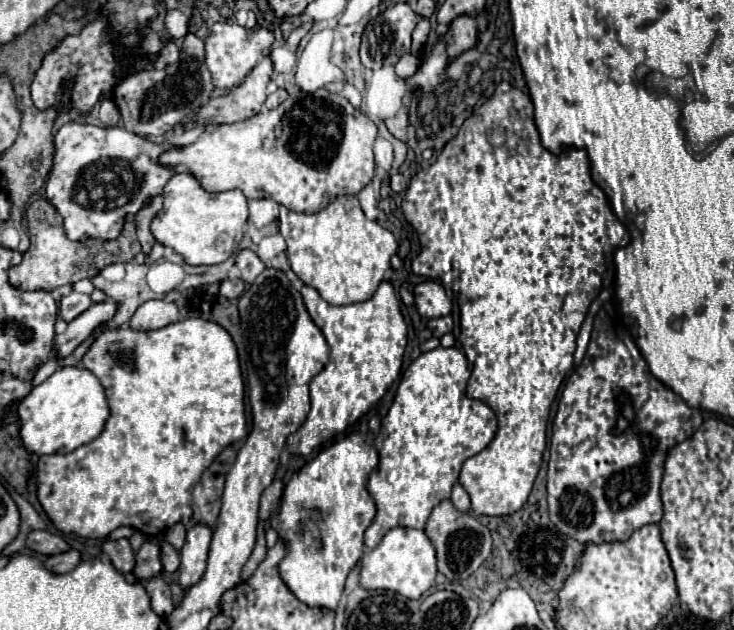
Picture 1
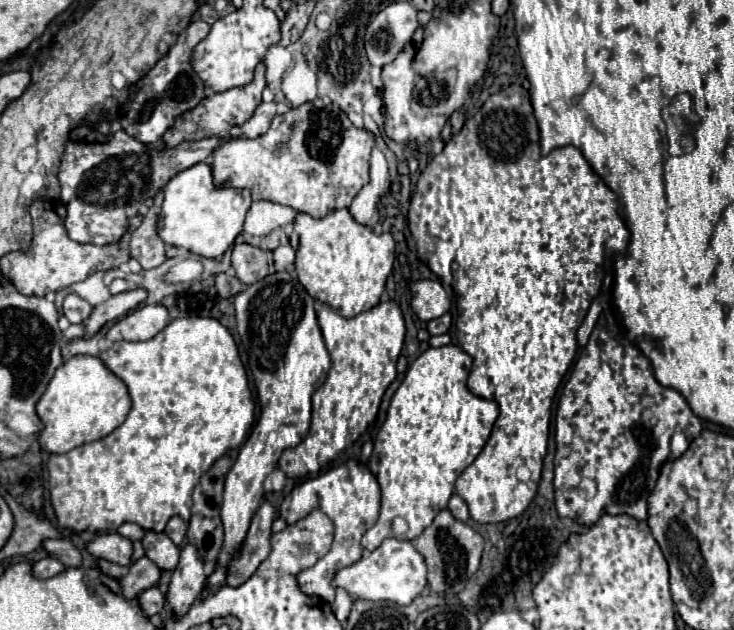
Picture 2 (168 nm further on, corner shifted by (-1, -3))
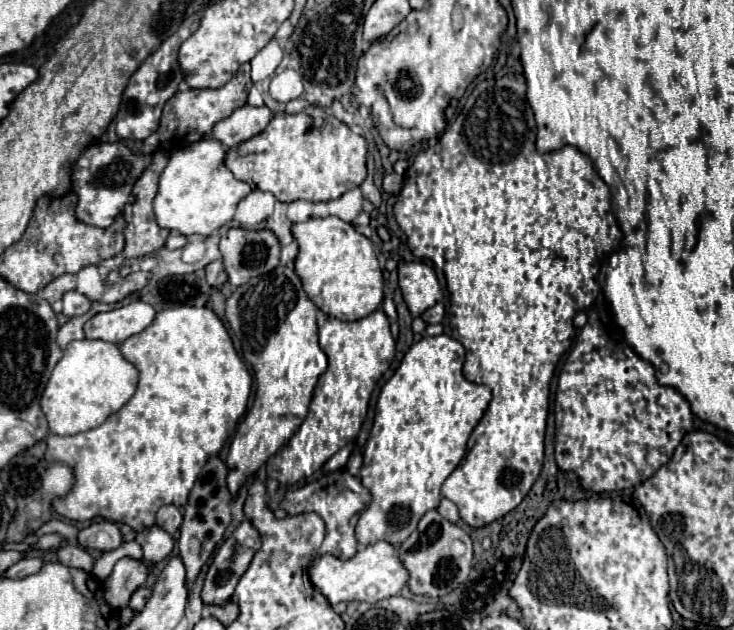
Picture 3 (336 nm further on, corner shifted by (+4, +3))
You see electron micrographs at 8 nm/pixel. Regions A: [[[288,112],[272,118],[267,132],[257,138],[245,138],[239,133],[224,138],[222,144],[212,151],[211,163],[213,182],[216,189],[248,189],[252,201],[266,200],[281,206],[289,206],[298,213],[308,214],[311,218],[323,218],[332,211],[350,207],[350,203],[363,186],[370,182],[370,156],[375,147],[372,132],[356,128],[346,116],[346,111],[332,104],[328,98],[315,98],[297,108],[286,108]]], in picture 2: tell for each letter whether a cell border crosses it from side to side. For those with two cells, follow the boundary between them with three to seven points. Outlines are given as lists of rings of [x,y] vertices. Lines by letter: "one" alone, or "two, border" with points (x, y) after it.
A: one

